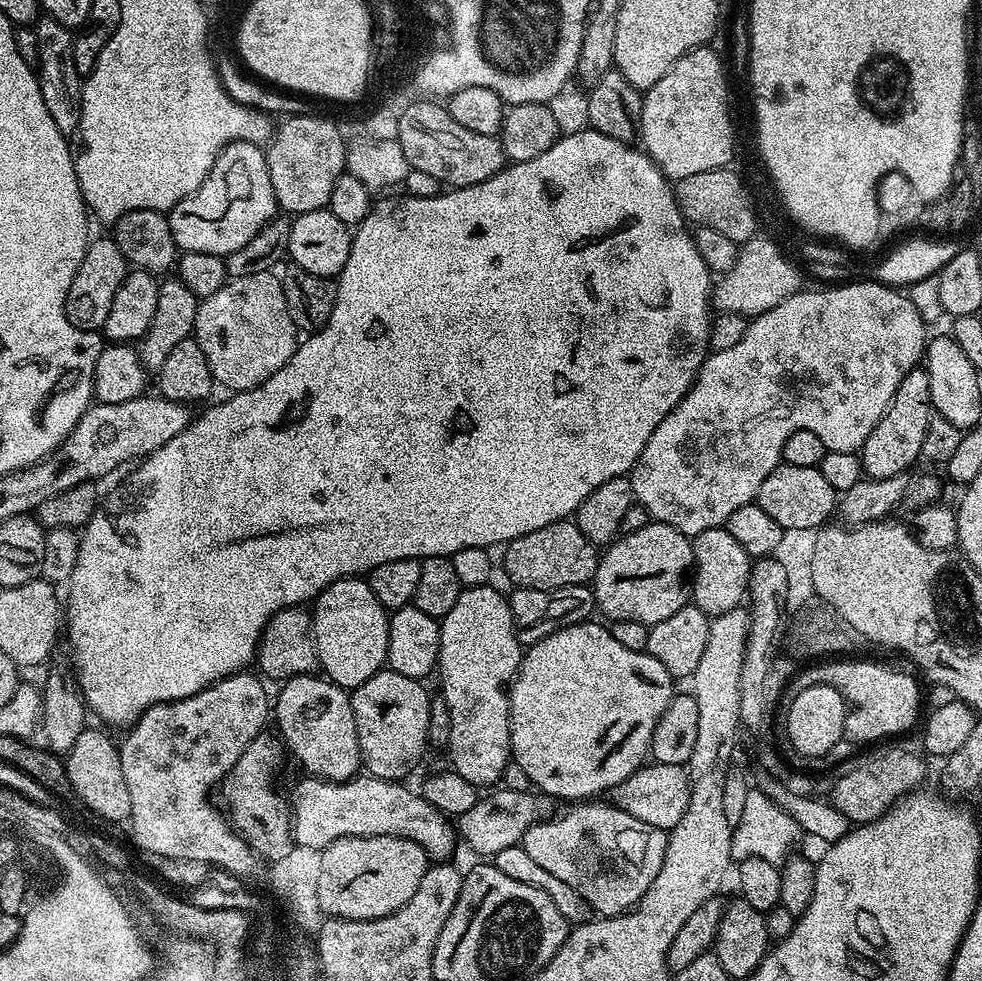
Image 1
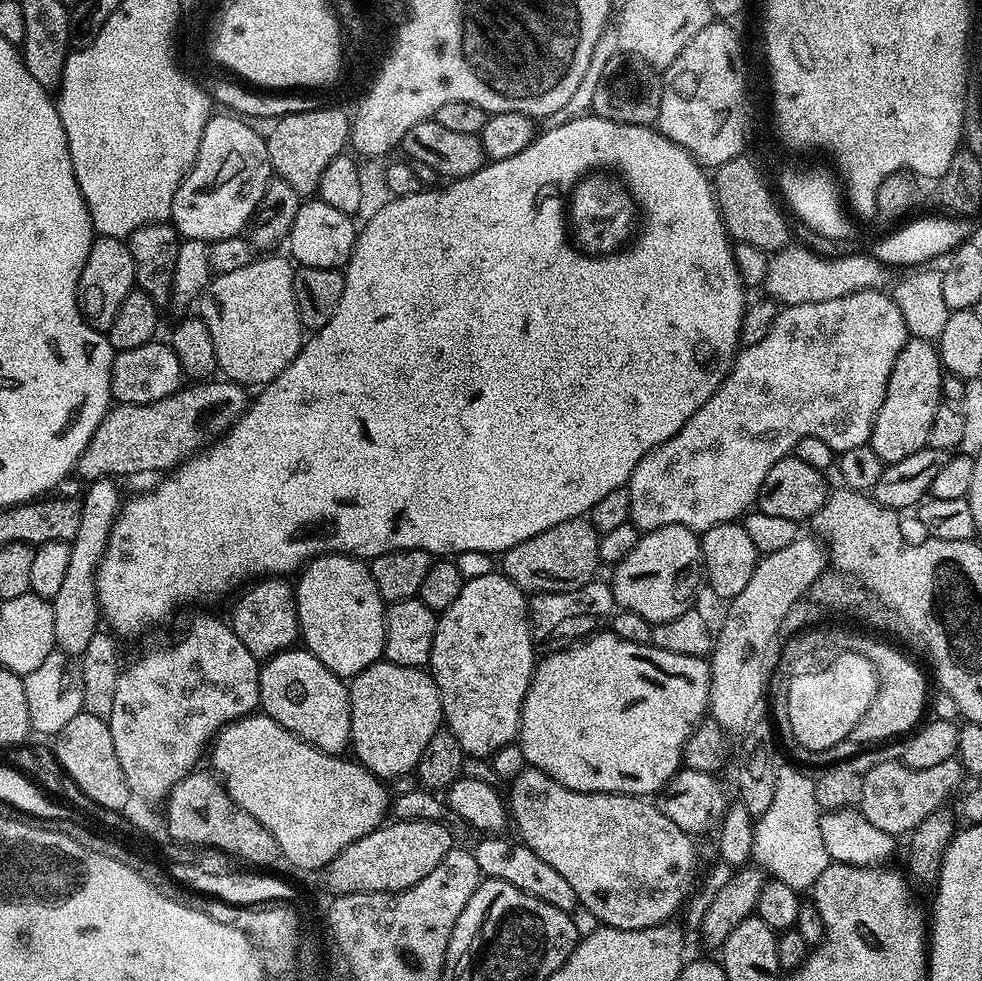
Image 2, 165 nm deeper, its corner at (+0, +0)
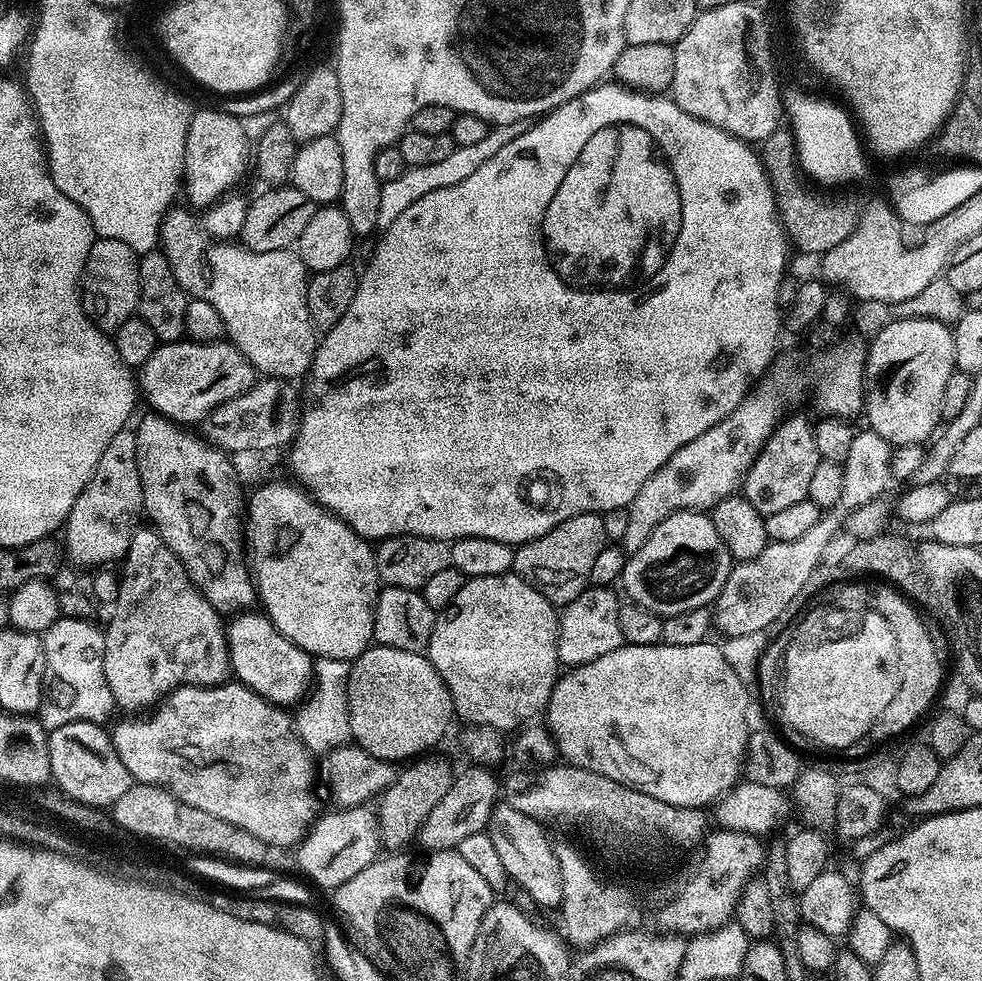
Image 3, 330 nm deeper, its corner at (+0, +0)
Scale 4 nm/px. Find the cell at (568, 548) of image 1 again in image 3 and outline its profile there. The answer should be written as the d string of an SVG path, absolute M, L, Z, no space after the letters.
M598 512L576 514L574 518L561 520L554 530L542 534L542 538L528 539L514 551L512 572L521 576L530 586L537 588L550 603L563 606L590 584L590 570L598 554L606 547L604 517Z

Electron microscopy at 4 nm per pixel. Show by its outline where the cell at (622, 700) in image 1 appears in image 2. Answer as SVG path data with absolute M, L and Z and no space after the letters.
M604 630L573 648L552 652L537 663L520 708L518 743L525 761L570 790L651 797L651 792L659 793L681 771L682 744L676 741L676 731L695 696L697 710L709 711L709 676L707 659L670 654L670 650L652 644L626 642L611 630Z

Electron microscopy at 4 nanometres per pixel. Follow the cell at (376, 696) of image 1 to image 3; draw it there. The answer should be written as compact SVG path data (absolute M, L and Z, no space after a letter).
M373 643L361 656L351 661L348 669L348 709L352 740L376 758L393 762L408 762L431 753L428 751L447 734L454 721L452 695L427 655L424 652L394 650L378 643Z

